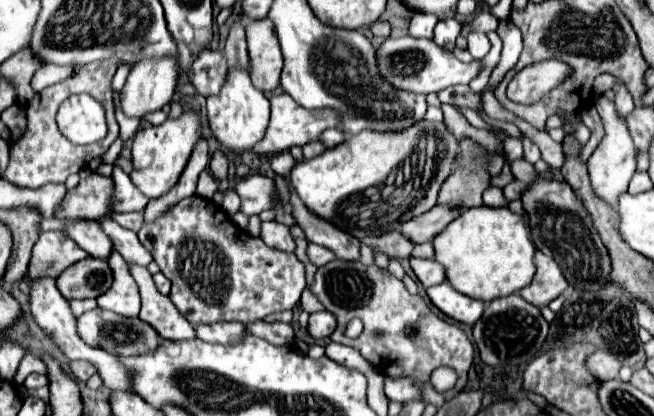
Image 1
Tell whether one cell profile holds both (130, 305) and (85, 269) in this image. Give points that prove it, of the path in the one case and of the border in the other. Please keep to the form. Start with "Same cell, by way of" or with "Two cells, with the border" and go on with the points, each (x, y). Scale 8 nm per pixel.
Two cells, with the border (96, 299), (104, 294), (104, 292), (107, 292), (113, 284), (113, 272), (108, 261)

